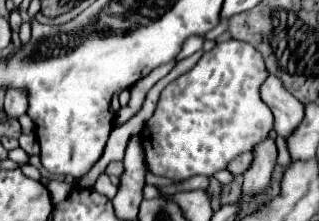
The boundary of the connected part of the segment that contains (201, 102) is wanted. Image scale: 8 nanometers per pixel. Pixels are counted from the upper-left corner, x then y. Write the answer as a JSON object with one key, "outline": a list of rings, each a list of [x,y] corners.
{"outline":[[[237,39],[217,43],[191,71],[183,73],[163,89],[153,117],[139,133],[147,169],[157,177],[185,181],[193,175],[213,175],[215,171],[225,169],[227,163],[235,159],[235,155],[251,151],[251,147],[261,143],[263,137],[267,137],[273,129],[273,115],[259,99],[259,87],[267,75],[269,73],[265,69],[263,57],[251,43]]]}

